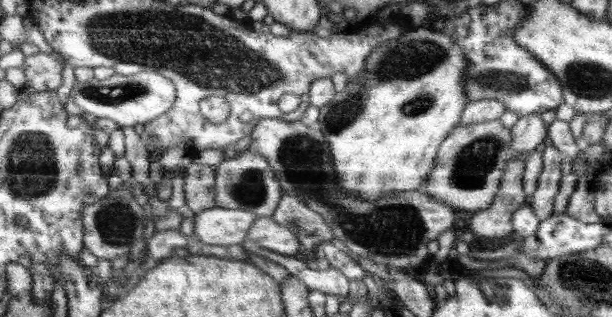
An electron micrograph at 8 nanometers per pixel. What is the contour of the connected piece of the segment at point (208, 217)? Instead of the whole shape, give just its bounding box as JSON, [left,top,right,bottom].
[194,206,257,248]

